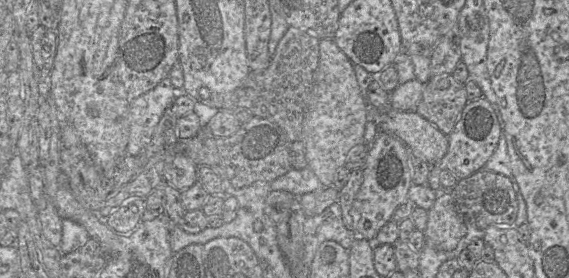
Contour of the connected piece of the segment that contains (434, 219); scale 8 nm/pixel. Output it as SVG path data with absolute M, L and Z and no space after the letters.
M450 194L439 196L431 209L428 210L428 221L423 231L426 245L438 251L453 251L460 240L467 233L468 226L465 220L458 214L453 198Z

